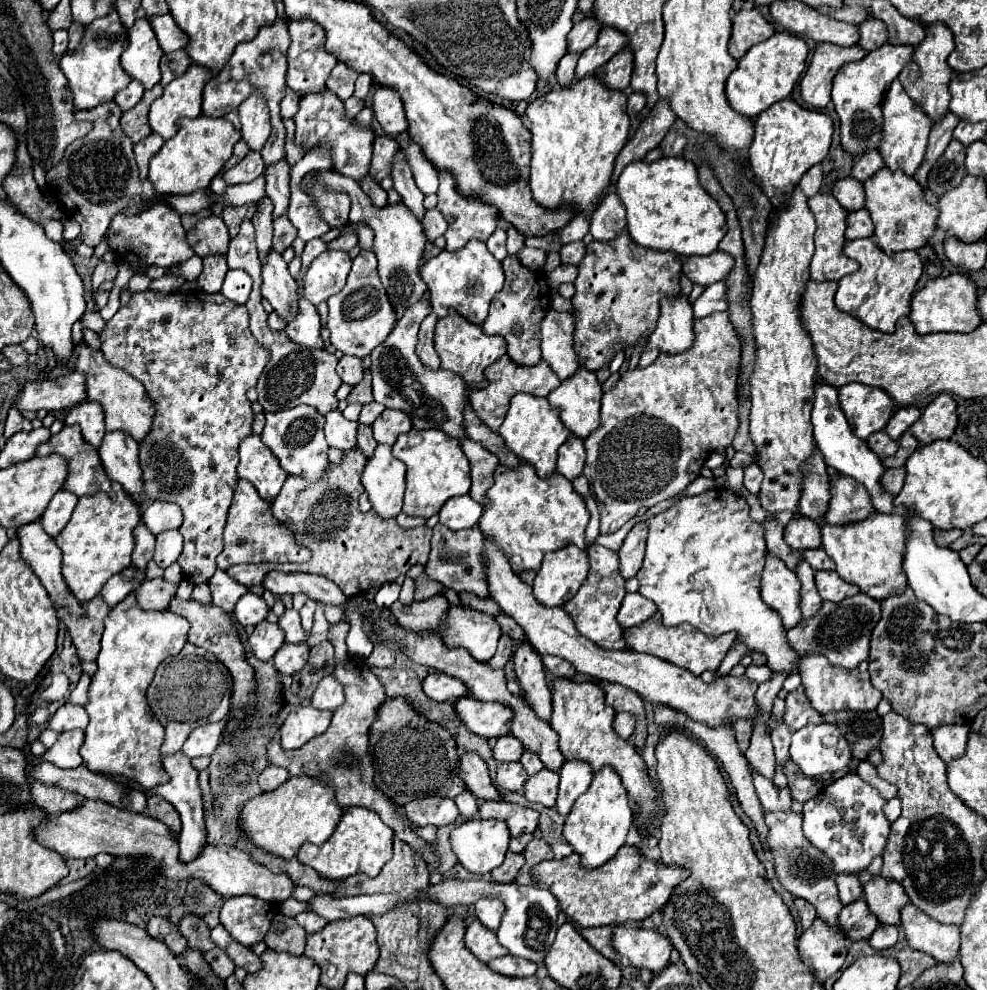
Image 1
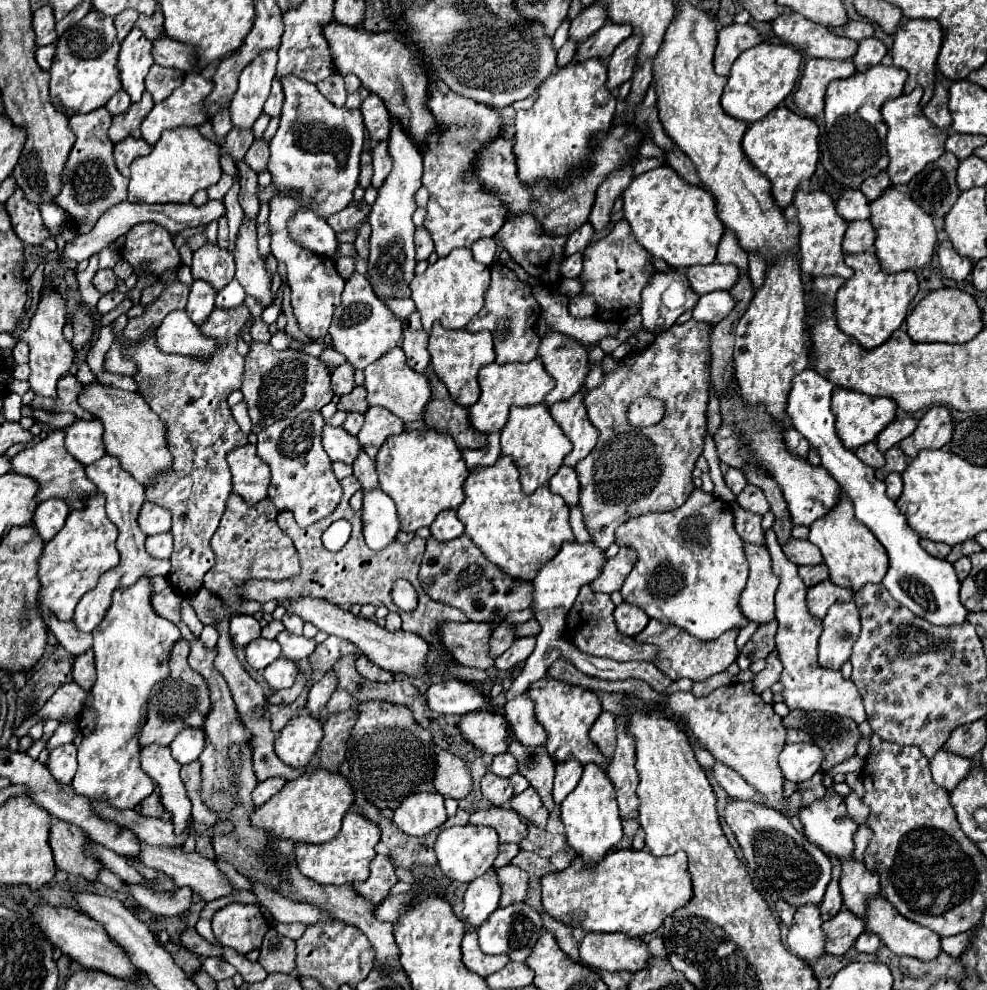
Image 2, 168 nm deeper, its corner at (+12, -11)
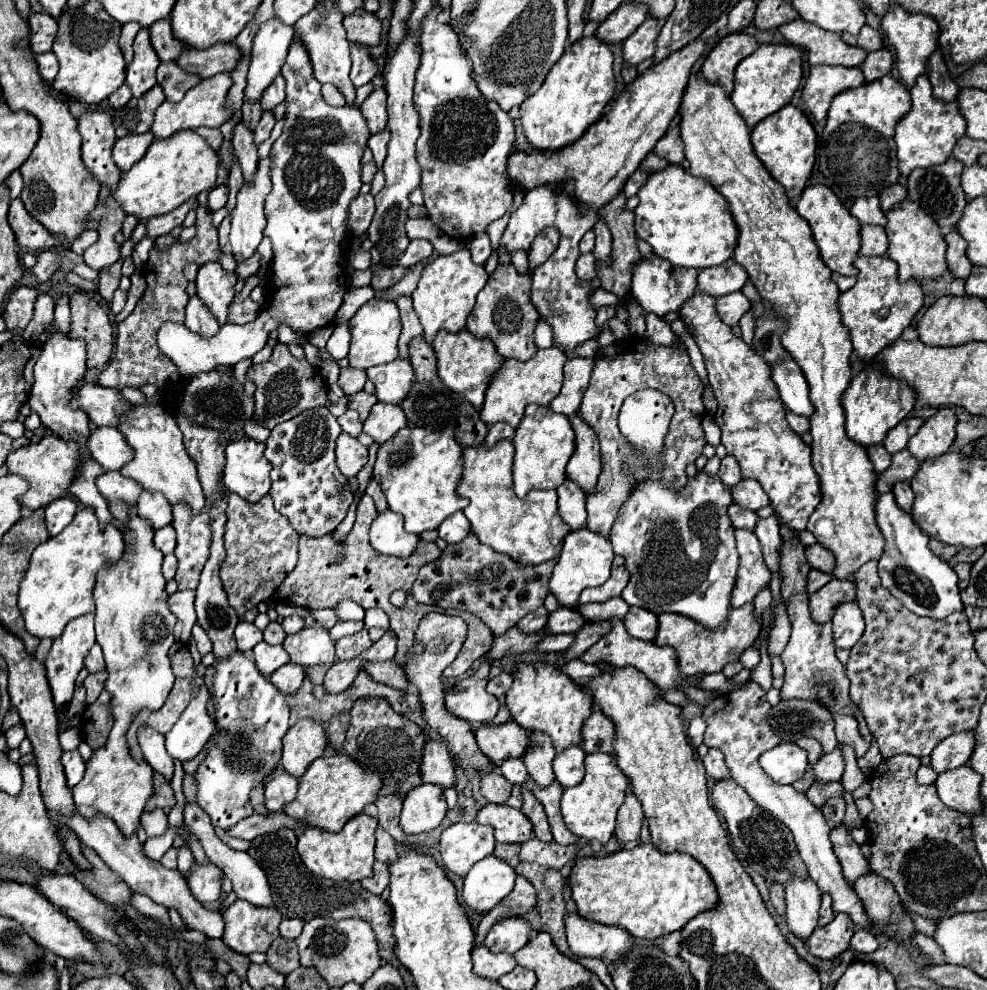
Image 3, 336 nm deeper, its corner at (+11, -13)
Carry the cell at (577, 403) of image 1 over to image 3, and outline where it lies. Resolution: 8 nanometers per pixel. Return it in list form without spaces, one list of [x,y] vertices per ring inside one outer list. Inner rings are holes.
[[[572,416],[570,422],[576,432],[576,452],[572,454],[566,466],[566,474],[588,494],[596,488],[596,482],[600,476],[600,452],[598,452],[600,444],[592,428],[580,422],[578,416]]]

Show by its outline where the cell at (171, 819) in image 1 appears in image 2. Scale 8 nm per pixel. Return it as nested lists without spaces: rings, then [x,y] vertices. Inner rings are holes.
[[[157,790],[141,802],[141,814],[151,816],[151,818],[169,818],[169,814],[163,810],[163,806],[159,802],[159,792]]]

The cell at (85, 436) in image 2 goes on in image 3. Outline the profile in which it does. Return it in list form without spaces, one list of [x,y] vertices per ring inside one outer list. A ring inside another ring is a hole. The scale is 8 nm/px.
[[[102,426],[88,438],[88,448],[92,458],[104,468],[104,470],[122,470],[128,460],[132,460],[134,450],[128,446],[126,438],[120,436],[120,430]]]

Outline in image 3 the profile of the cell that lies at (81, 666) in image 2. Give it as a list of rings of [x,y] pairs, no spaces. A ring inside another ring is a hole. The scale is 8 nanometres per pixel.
[[[96,672],[96,674],[88,674],[88,678],[84,680],[84,686],[88,690],[88,704],[96,702],[96,698],[100,696],[100,692],[104,690],[104,684],[106,684],[106,678],[108,678],[108,672]]]

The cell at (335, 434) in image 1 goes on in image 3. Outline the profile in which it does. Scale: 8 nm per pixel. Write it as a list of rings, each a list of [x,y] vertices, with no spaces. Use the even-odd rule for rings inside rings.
[[[342,432],[336,442],[336,462],[346,478],[358,476],[358,472],[368,462],[368,448],[362,446],[354,436]]]

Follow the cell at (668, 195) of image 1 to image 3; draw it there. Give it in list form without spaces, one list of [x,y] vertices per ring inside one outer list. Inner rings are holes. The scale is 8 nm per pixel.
[[[668,166],[650,174],[648,182],[638,192],[640,204],[636,214],[636,234],[646,240],[652,250],[684,268],[710,268],[732,258],[738,228],[728,210],[726,198],[704,178],[692,176],[682,166]]]

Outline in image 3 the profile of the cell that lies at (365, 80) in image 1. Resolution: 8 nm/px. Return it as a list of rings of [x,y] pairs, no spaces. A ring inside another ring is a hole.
[[[352,46],[352,72],[350,72],[350,80],[352,84],[358,88],[366,82],[370,82],[378,72],[376,60],[370,56],[370,52],[362,46]]]

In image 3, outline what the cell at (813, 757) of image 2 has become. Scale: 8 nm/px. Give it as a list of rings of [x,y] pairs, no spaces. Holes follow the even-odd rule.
[[[780,742],[760,756],[762,770],[778,784],[792,784],[808,770],[806,752],[792,742]]]

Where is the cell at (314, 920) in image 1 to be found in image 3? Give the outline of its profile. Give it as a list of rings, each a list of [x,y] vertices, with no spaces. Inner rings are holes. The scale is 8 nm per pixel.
[[[284,918],[282,924],[280,924],[280,936],[298,938],[300,932],[302,932],[302,926],[304,926],[304,922],[298,920],[298,918]]]

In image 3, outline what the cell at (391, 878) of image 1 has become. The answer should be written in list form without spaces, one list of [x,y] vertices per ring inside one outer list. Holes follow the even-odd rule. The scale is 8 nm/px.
[[[374,862],[374,876],[364,878],[362,886],[370,890],[372,894],[382,894],[382,890],[388,886],[388,866],[384,862]]]

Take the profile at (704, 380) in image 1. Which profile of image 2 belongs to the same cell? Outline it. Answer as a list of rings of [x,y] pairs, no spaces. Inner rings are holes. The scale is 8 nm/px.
[[[689,320],[685,324],[675,324],[667,334],[659,334],[651,346],[643,352],[629,352],[619,368],[603,376],[603,382],[595,390],[585,392],[585,408],[591,424],[599,430],[597,446],[581,462],[577,462],[575,472],[581,482],[579,506],[583,510],[587,532],[593,538],[593,544],[603,552],[615,540],[615,530],[641,514],[647,512],[667,512],[675,510],[685,502],[685,498],[695,490],[691,482],[691,472],[697,458],[703,454],[705,434],[707,434],[707,404],[709,404],[709,360],[711,360],[711,330],[707,322]],[[651,396],[665,404],[665,414],[661,422],[639,428],[627,420],[629,406],[641,398]]]

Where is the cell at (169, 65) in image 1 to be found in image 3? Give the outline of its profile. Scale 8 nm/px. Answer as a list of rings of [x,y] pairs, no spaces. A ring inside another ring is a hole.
[[[160,64],[156,72],[158,84],[164,88],[166,100],[178,102],[192,86],[196,86],[202,78],[198,74],[182,70],[178,64]]]

